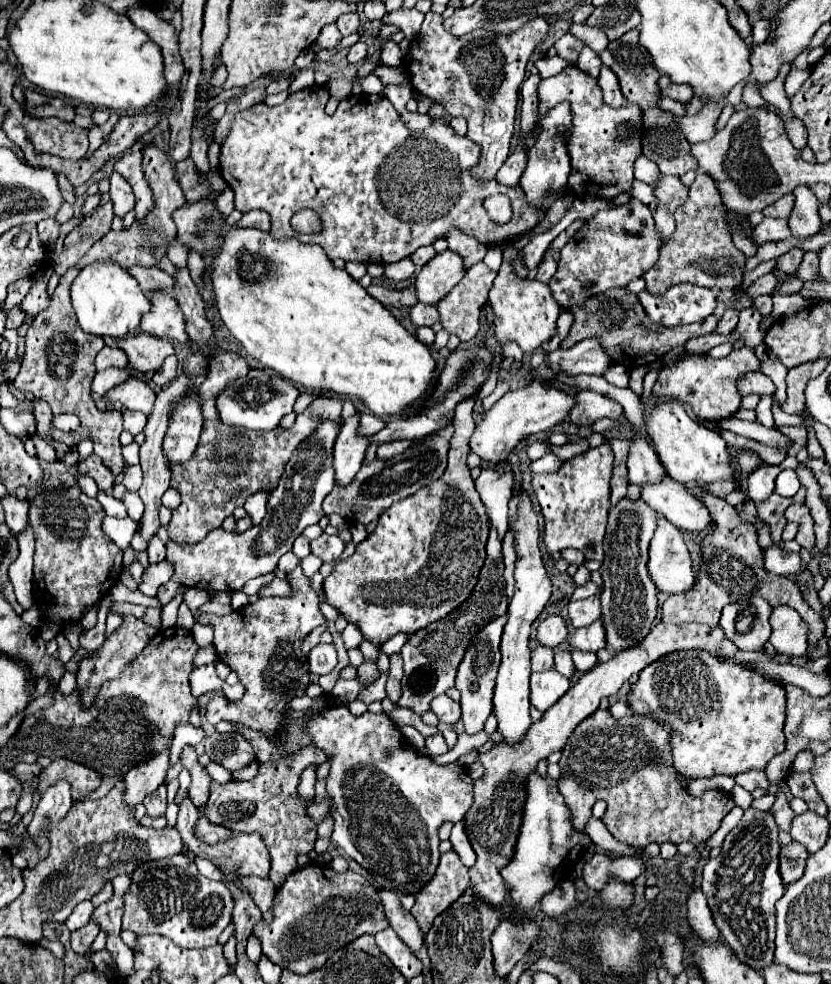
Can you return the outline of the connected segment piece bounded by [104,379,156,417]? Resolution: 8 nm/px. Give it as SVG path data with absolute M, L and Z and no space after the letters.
M130 379L124 385L112 389L110 393L106 393L104 397L112 403L118 403L118 405L126 407L126 409L142 411L148 417L154 409L156 393L144 379Z

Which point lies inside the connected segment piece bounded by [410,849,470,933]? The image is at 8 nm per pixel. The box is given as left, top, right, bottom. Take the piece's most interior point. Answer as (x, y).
(452, 878)

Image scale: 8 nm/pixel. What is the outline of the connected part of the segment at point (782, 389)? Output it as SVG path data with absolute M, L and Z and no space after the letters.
M765 343L760 344L755 349L755 354L760 361L760 370L767 375L775 384L776 392L774 399L781 407L782 403L786 400L786 375L787 368L782 362L768 349Z

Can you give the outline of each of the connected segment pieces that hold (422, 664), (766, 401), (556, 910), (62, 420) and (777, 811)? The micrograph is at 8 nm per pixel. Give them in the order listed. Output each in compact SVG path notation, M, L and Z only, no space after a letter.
M490 525L486 553L488 553L488 557L486 557L484 567L480 571L474 593L462 605L458 605L458 609L454 609L446 617L430 623L426 629L420 629L418 633L412 633L406 641L406 645L402 647L402 659L404 659L402 689L404 689L404 695L400 697L398 705L410 707L416 713L424 713L426 709L430 709L430 701L434 697L438 697L438 695L446 693L446 689L454 687L458 665L462 663L462 657L464 657L470 641L474 639L474 635L484 625L494 621L496 617L502 617L508 613L508 597L504 591L506 583L502 577L502 573L504 573L502 539L498 537L498 533L494 531L492 525Z
M762 395L762 401L760 401L758 407L756 407L756 415L758 415L758 421L760 421L762 425L766 425L766 427L774 427L774 419L772 419L770 407L772 407L772 397Z
M562 881L562 883L554 889L554 893L548 893L548 895L542 899L542 905L540 905L540 907L542 907L542 911L544 911L546 915L562 919L562 917L568 915L568 909L576 905L574 893L576 893L574 883Z
M64 413L64 415L54 417L52 425L58 427L58 429L62 429L62 431L74 431L80 425L80 419L76 415L72 415L72 413Z
M782 793L776 795L776 803L772 805L772 813L774 813L776 821L778 821L778 827L780 827L782 831L790 833L792 819L794 819L796 815L794 815L794 811L790 809L790 805L788 805L788 801L786 801L786 797L784 797Z

